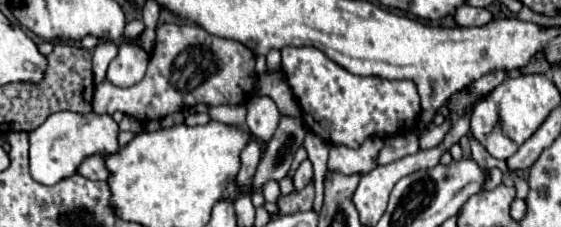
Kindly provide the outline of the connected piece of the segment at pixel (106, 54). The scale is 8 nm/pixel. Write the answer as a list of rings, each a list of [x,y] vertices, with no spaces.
[[[104,41],[104,43],[98,43],[96,49],[94,49],[94,55],[92,55],[92,71],[94,71],[94,79],[96,79],[96,85],[106,81],[106,71],[108,71],[108,65],[110,61],[118,55],[118,45],[112,43],[112,41]]]

